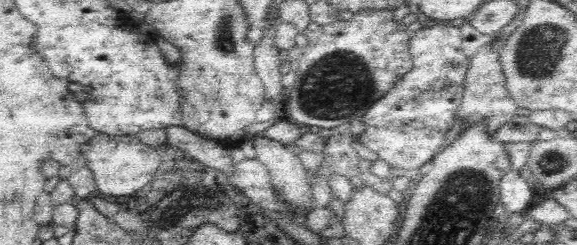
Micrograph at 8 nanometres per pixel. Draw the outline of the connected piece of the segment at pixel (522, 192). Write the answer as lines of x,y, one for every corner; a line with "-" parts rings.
513,169
502,177
500,201
504,203
507,215
528,211
531,208
532,197
534,186
530,186
530,180
526,180
519,172

